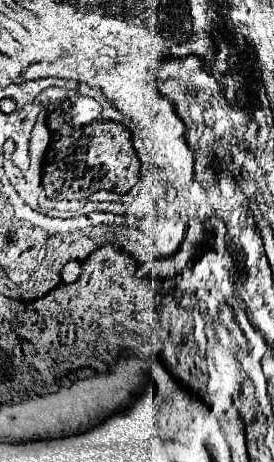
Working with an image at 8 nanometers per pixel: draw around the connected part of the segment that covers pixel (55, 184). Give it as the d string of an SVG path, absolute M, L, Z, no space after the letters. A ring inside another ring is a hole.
M63 103L47 117L47 125L51 129L51 143L43 161L43 189L49 199L87 199L101 189L123 195L139 181L139 159L125 125L95 121L75 129L65 121Z

